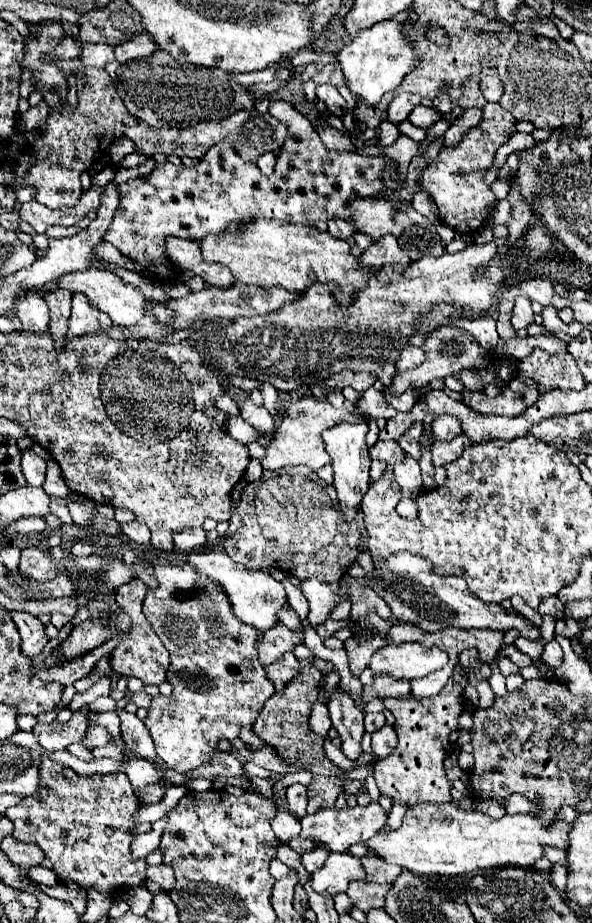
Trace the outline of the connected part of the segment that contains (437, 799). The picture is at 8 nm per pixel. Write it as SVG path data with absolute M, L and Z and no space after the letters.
M452 678L444 686L444 690L432 698L386 698L384 706L394 714L394 730L398 734L396 750L376 760L374 778L382 796L390 796L392 802L398 804L444 804L452 802L450 796L450 780L444 772L444 758L450 748L450 732L458 726L458 716L464 706L464 690Z

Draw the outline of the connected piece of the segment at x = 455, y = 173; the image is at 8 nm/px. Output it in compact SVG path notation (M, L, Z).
M488 102L482 112L482 122L472 128L458 146L442 148L438 158L424 170L420 182L422 190L434 198L440 212L440 220L452 226L458 234L474 234L488 224L488 218L496 208L498 200L492 188L484 182L484 176L494 164L496 150L506 144L506 140L516 132L516 118L500 104Z

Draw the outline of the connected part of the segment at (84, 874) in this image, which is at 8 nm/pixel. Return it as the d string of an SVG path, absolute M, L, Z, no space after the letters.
M42 756L40 766L40 796L24 798L18 806L6 810L6 818L14 824L14 840L36 844L44 850L46 858L52 860L52 870L58 874L60 882L74 882L84 890L96 890L102 894L118 894L130 886L138 886L146 880L146 860L132 856L132 840L134 840L134 820L132 816L138 812L140 802L132 792L128 776L124 772L116 774L92 774L80 776L72 768L62 766Z

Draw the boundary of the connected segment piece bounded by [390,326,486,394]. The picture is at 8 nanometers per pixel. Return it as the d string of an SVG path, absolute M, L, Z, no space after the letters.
M442 326L442 328L436 328L430 338L426 340L426 344L422 346L426 350L426 360L422 366L418 368L412 368L412 370L406 370L406 372L398 372L392 380L392 386L390 390L400 394L400 392L406 392L410 388L418 388L418 386L426 386L428 382L436 380L436 378L446 378L450 374L456 374L460 370L466 370L466 368L480 368L484 364L484 356L486 356L486 350L474 342L474 340L462 340L462 330L460 328L448 328L448 326Z

